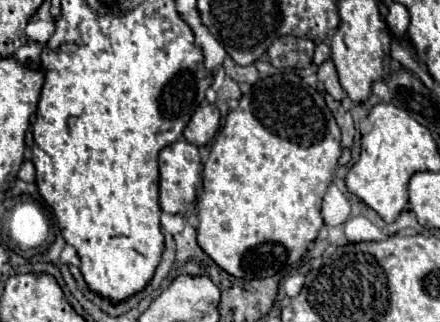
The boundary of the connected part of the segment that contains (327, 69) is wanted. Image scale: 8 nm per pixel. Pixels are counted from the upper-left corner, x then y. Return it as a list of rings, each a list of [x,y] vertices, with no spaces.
[[[325,60],[325,62],[319,66],[317,78],[319,78],[321,86],[323,86],[335,100],[343,100],[345,90],[343,90],[341,84],[339,84],[339,78],[337,78],[337,72],[335,72],[335,66],[333,66],[331,60]]]

